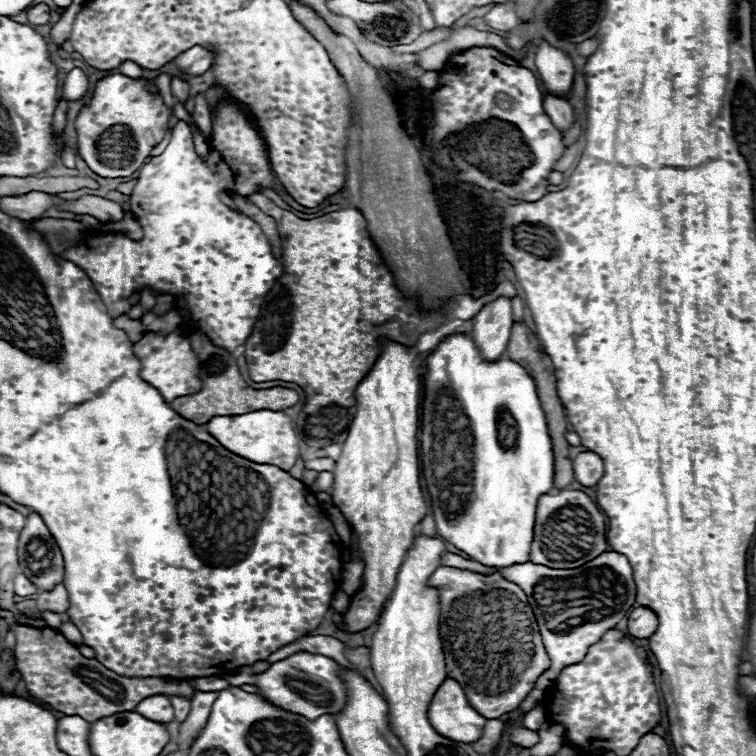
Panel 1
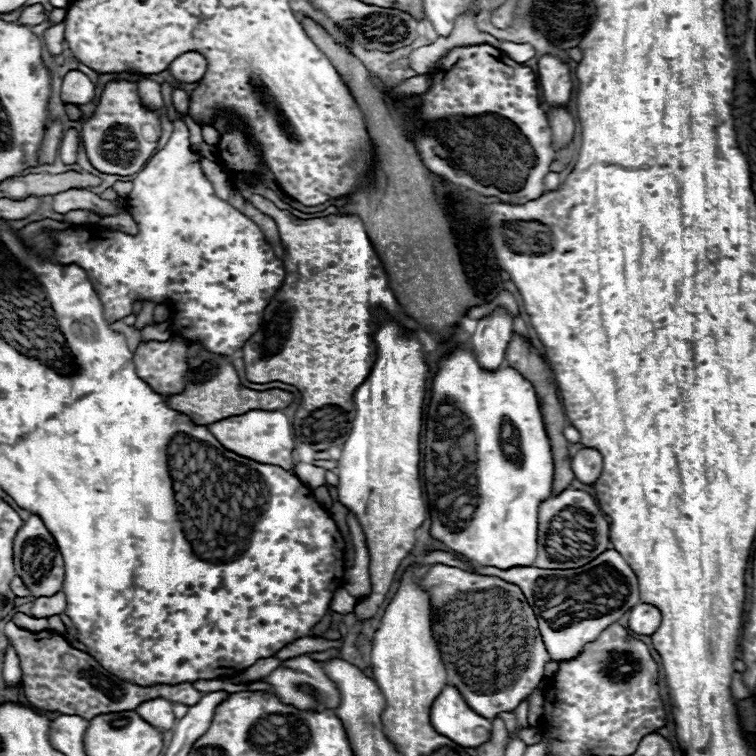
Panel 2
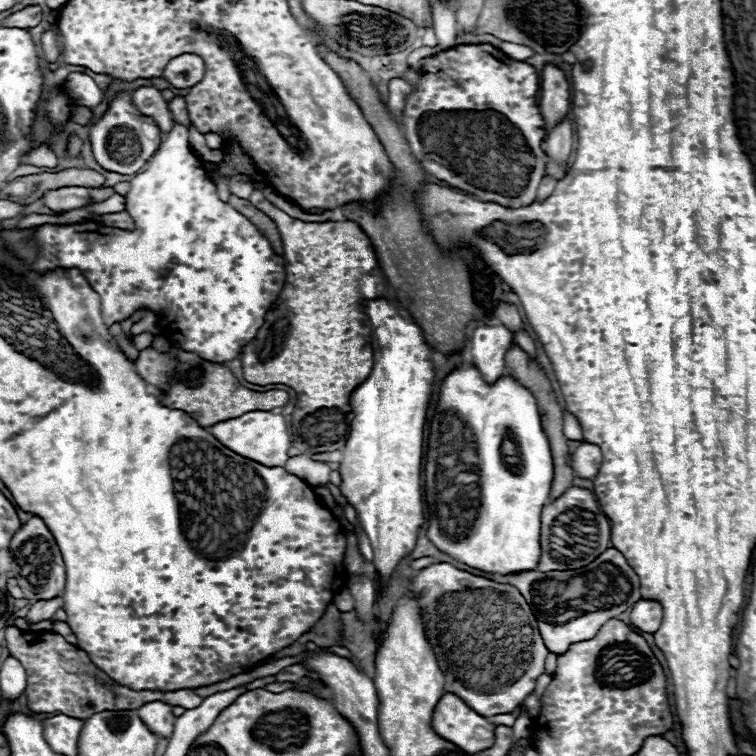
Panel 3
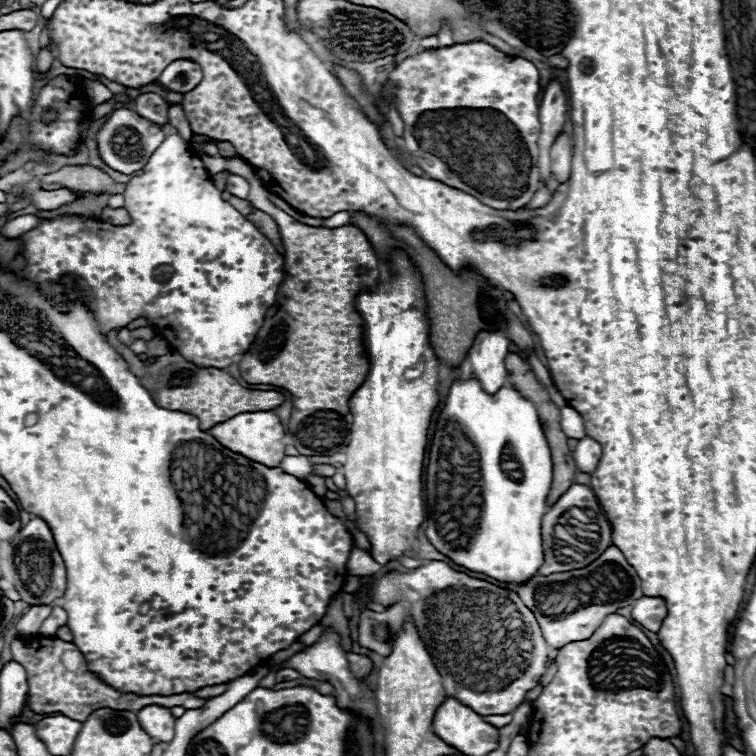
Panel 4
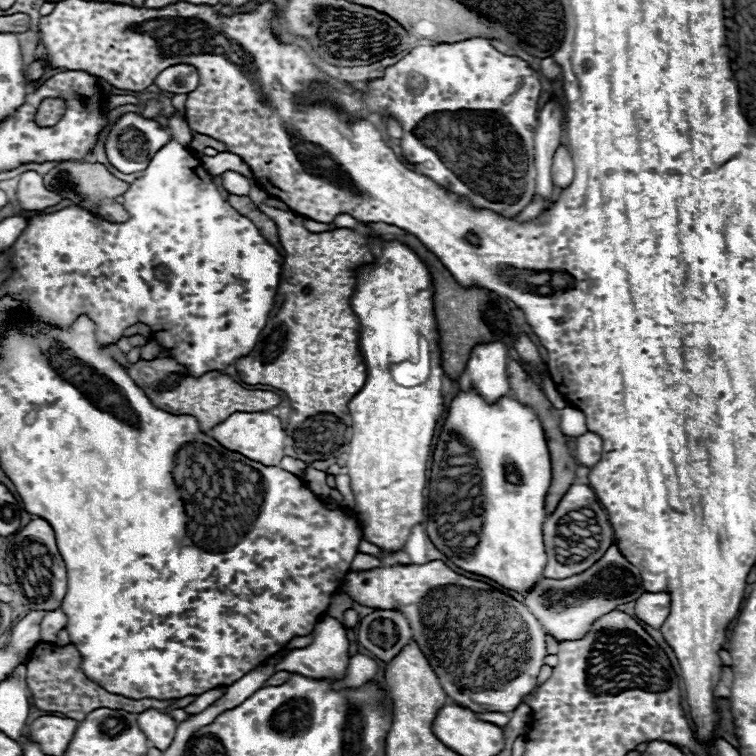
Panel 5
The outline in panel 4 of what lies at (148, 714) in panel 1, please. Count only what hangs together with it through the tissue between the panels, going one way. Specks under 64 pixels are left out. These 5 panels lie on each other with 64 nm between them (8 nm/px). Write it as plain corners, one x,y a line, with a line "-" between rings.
146,706
138,712
138,722
154,742
164,742
166,744
174,738
176,718
170,714
168,708

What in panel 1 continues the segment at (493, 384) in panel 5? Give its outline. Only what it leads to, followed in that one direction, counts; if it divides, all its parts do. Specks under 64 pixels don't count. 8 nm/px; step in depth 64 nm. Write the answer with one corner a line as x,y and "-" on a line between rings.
498,298
474,316
472,340
484,360
494,362
506,352
512,324
512,306
508,298

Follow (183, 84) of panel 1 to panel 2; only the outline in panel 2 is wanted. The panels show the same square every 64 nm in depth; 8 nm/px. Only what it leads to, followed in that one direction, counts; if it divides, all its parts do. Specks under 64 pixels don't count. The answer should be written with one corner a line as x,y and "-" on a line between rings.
178,88
178,90
172,92
172,104
174,104
174,108
176,108
176,112
180,116
186,116
188,114
188,94
184,90

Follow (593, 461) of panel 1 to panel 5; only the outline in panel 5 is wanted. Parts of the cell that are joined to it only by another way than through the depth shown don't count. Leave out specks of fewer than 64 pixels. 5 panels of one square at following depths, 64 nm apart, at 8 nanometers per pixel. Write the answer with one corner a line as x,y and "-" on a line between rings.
586,432
586,434
578,436
576,438
576,458
578,458
578,462
582,466
592,468
600,460
602,446
604,446
604,442
596,432

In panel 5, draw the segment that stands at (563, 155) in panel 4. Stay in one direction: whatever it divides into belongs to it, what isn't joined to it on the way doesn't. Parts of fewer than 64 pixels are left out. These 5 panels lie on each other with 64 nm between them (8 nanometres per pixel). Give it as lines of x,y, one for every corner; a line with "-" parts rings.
562,144
562,146
556,150
556,154
554,154
552,180
554,180
556,186
566,188
566,186
572,182
572,174
574,174
574,170
572,170
572,158
570,158
566,146

